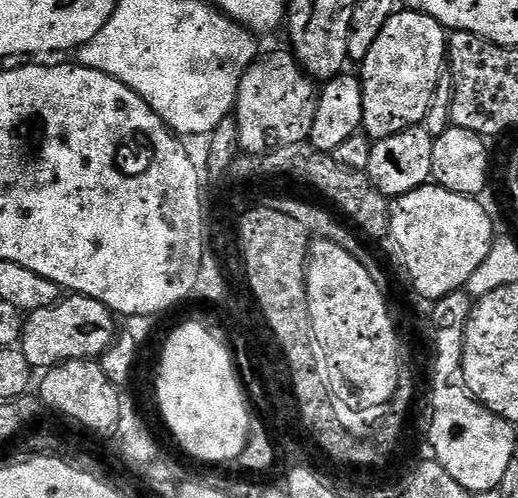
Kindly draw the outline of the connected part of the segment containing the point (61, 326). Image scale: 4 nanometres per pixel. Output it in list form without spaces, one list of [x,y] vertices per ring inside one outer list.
[[[66,296],[57,304],[33,311],[27,317],[20,349],[31,368],[46,372],[62,362],[98,360],[116,341],[115,315],[103,302],[81,296]]]

